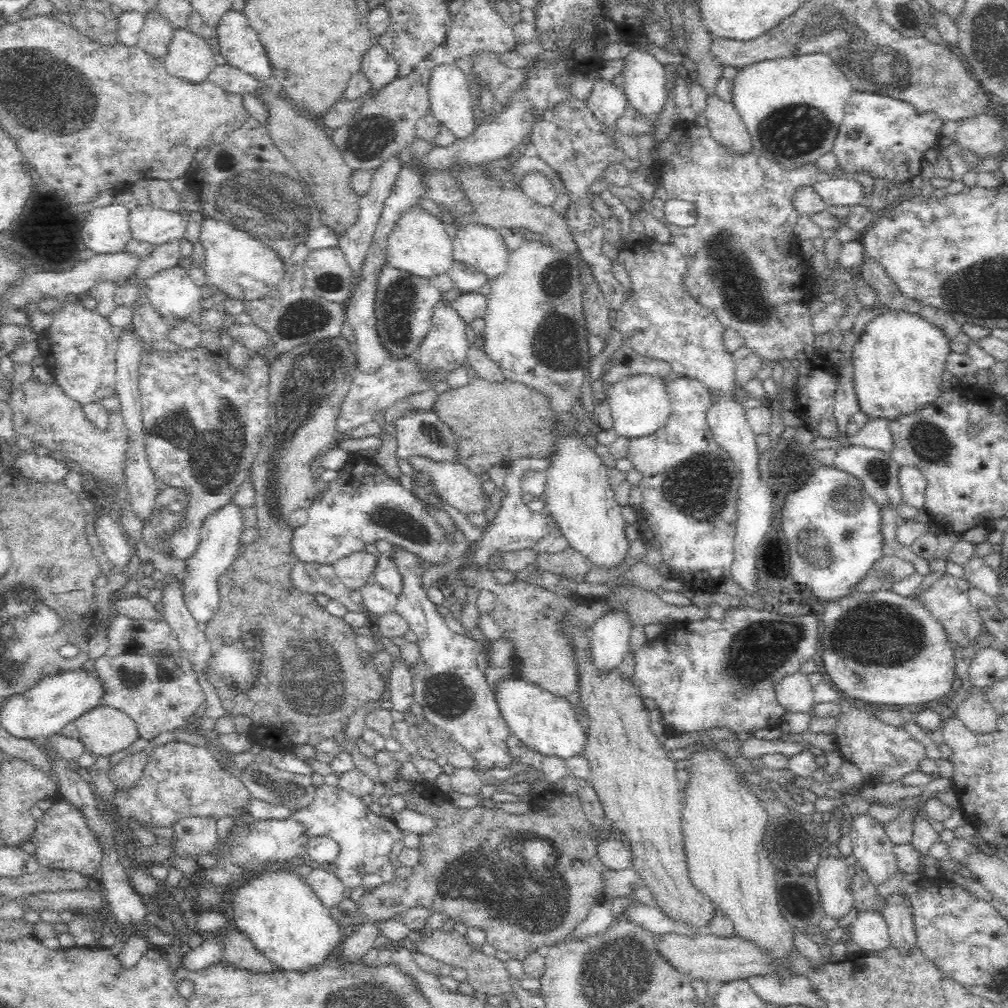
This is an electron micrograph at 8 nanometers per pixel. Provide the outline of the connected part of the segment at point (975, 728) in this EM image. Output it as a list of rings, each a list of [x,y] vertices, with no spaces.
[[[972,689],[972,696],[966,698],[957,709],[957,718],[974,734],[994,732],[999,715],[982,699],[982,689]]]

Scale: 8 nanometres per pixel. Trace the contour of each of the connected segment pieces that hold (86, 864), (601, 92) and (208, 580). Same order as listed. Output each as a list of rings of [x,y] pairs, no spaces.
[[[58,798],[50,810],[44,811],[41,819],[37,820],[36,832],[32,838],[36,846],[34,857],[40,866],[61,871],[79,872],[95,877],[98,875],[100,851],[94,842],[90,831],[83,823],[83,818],[65,800]]]
[[[596,80],[586,100],[583,100],[583,105],[592,120],[605,127],[614,127],[618,120],[622,118],[625,106],[627,105],[625,100],[626,97],[622,88],[617,88],[612,82]]]
[[[231,504],[215,515],[208,516],[200,532],[200,544],[194,554],[184,560],[183,593],[186,604],[195,620],[202,626],[210,623],[220,604],[219,578],[237,560],[240,535],[244,530],[241,513]]]

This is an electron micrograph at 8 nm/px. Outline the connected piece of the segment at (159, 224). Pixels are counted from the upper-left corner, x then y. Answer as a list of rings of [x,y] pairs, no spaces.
[[[150,204],[131,210],[130,227],[133,238],[158,247],[181,241],[186,236],[187,222],[180,212]]]

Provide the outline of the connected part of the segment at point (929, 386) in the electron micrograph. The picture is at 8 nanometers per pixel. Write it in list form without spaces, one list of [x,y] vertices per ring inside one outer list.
[[[886,312],[876,316],[866,332],[851,346],[851,379],[853,391],[859,410],[868,420],[887,420],[888,423],[902,416],[920,412],[928,408],[941,395],[946,386],[943,380],[946,355],[950,352],[947,338],[928,324],[923,318],[913,314],[894,314]]]

